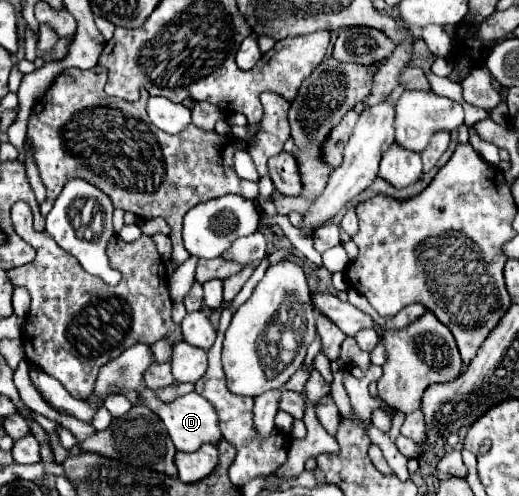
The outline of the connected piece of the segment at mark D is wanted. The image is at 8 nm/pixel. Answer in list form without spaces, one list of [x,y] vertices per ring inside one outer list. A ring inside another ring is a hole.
[[[145,390],[141,394],[143,394],[143,404],[149,406],[163,420],[163,424],[179,452],[197,452],[197,448],[201,448],[203,444],[217,444],[223,438],[221,430],[219,430],[219,418],[217,418],[215,408],[209,404],[209,400],[199,396],[197,392],[189,392],[169,404],[157,400],[153,390]]]

